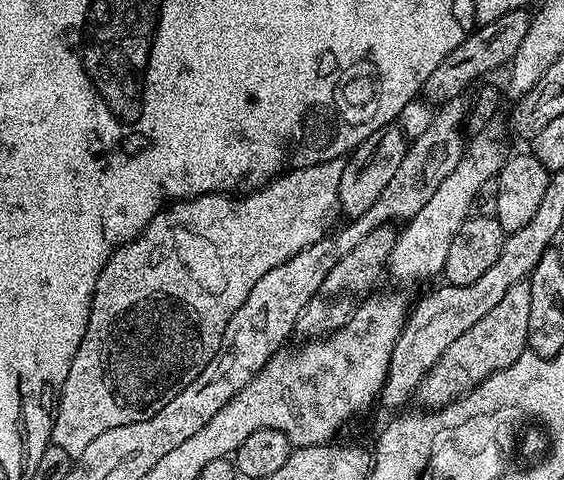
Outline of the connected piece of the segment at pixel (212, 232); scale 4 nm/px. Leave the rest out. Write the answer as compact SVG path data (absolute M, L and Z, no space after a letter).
M328 160L315 166L292 169L278 176L277 179L270 180L265 187L248 194L238 195L236 198L230 198L225 194L210 194L195 196L191 200L179 200L157 212L155 218L151 218L149 225L130 244L124 244L122 248L118 248L109 257L107 266L99 274L91 302L87 330L83 334L83 342L71 362L71 370L67 370L67 378L61 387L61 395L53 417L52 447L60 450L66 456L79 457L83 454L83 450L87 450L87 446L91 446L91 442L95 438L99 438L99 434L103 434L115 426L127 426L131 422L143 422L147 418L151 418L156 412L163 410L163 406L167 406L167 402L171 402L171 398L175 398L175 394L179 394L187 386L191 386L191 382L195 382L195 378L199 378L199 374L203 374L203 370L209 365L211 358L215 358L215 354L221 349L221 336L225 333L227 322L231 318L231 314L235 314L235 310L239 310L239 306L243 306L247 294L251 294L251 286L255 286L255 282L259 282L259 278L263 278L263 274L267 274L267 270L287 262L292 256L299 254L299 250L319 242L334 227L333 219L339 216L341 206L339 178L342 174L342 161Z

